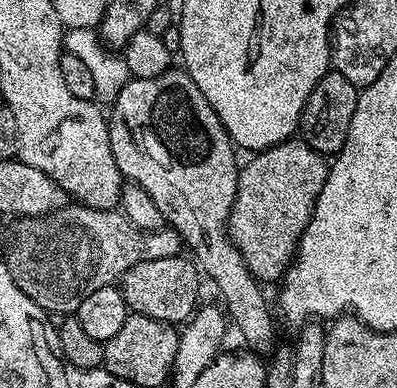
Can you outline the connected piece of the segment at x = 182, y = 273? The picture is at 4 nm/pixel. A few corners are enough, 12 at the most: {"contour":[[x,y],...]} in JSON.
{"contour":[[185,256],[143,260],[119,279],[132,313],[184,324],[203,278]]}

